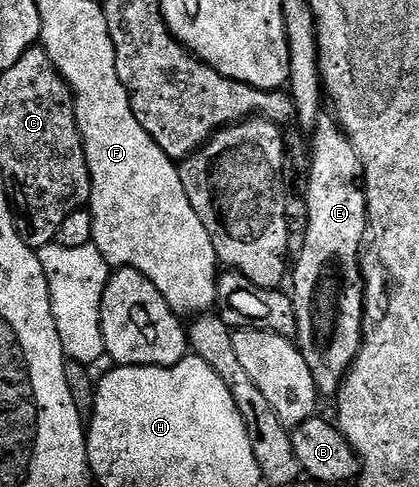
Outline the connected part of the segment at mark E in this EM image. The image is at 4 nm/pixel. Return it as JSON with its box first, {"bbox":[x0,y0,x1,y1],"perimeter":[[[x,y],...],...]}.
{"bbox":[292,116,368,398],"perimeter":[[[333,116],[318,118],[312,130],[310,145],[310,178],[306,188],[306,238],[304,247],[296,255],[292,265],[294,289],[292,296],[296,307],[296,344],[312,371],[319,394],[323,398],[333,398],[342,386],[346,373],[352,367],[362,346],[362,320],[364,319],[364,299],[366,283],[364,280],[364,256],[362,244],[368,237],[368,210],[366,208],[366,187],[362,175],[362,164],[356,147],[346,138],[345,131]]]}

